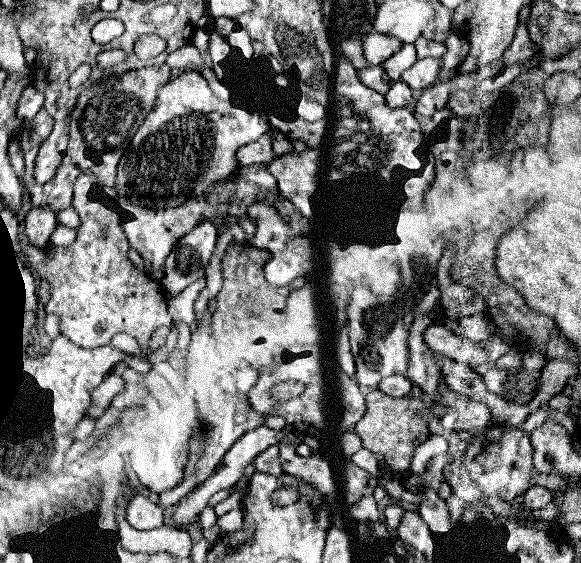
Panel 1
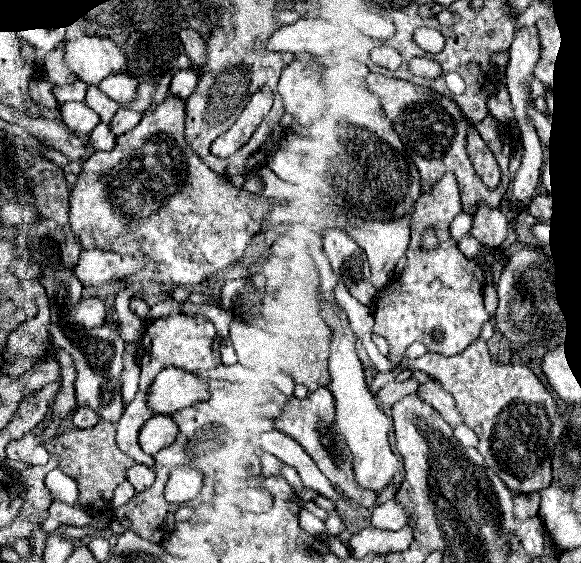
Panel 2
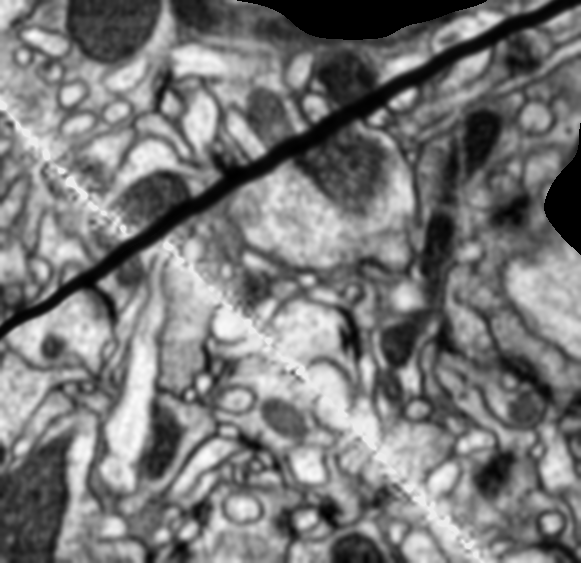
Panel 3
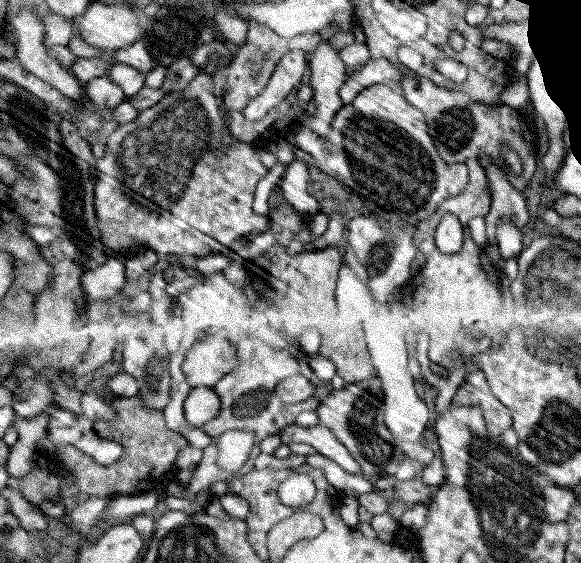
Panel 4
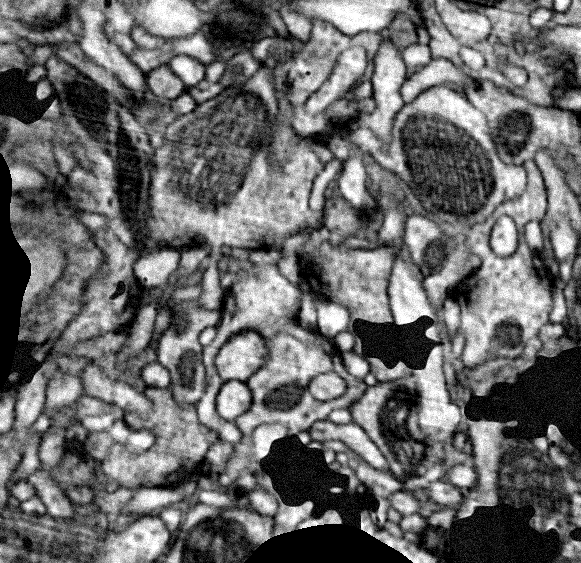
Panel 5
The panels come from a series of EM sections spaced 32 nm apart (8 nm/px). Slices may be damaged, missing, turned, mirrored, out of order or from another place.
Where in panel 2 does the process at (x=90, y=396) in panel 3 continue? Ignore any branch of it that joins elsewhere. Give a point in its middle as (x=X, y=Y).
(x=391, y=392)

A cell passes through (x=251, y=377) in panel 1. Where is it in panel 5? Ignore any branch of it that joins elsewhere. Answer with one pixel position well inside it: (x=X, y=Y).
(x=354, y=365)

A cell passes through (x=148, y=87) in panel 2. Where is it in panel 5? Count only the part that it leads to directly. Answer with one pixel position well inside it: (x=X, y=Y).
(x=213, y=72)

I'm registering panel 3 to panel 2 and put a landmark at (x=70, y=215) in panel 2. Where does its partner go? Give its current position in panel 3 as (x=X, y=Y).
(x=413, y=195)

